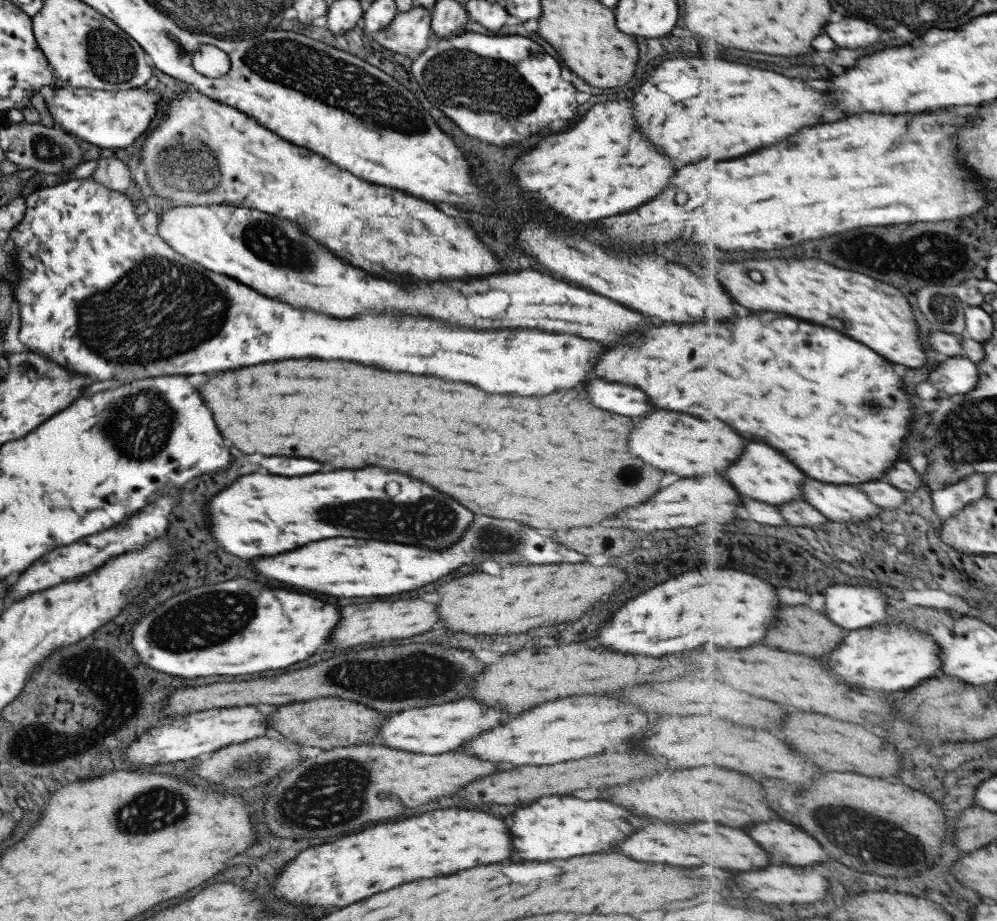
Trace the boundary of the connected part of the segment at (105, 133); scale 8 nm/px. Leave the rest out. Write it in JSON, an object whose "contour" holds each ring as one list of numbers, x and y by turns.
{"contour":[[71,87,53,88,53,109,48,112,54,127,65,130,70,135,79,136,93,146,101,148,125,148,133,144,155,118,155,102,160,97,152,90,139,87,117,92,106,90,74,89]]}

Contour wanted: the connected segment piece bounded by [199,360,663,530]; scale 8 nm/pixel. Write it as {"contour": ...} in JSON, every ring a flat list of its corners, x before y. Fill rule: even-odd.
{"contour":[[287,360,287,362,259,364,259,366,239,368,233,372,223,372,219,376,209,378,199,388,199,394,203,398,203,404,213,412,213,420,219,426,221,436,227,438,237,450,241,450,245,454,259,452,263,456,311,458,321,464,331,464,337,470,339,468,361,468,361,466,379,466,379,468,395,470,395,472,407,474,409,478,419,478,419,482,425,482,431,488,451,496,455,502,459,502,461,506,465,506,473,514,487,514,491,518,507,518,507,520,523,522,525,526,531,526,531,528,567,530,567,528,575,528,575,526,591,526,601,520,609,520,619,510,623,510,627,506,635,506,635,504,647,500,653,492,657,492,659,480,663,476,659,470,655,472,650,465,645,465,639,458,629,454,625,442,627,442,627,434,633,426,631,418,593,408,587,402,587,396,583,390,557,390,555,394,547,394,547,398,519,398,517,394,485,394,483,390,477,390,475,386,461,384,461,382,443,382,439,378,423,378,423,376,411,376,411,374,399,374,399,372,391,374,391,372,367,368,367,366,353,364,353,362],[569,484,577,484,579,488,573,490,573,486,569,488],[569,492,579,492,575,496,583,496,583,498,565,498,565,496,569,496]]}

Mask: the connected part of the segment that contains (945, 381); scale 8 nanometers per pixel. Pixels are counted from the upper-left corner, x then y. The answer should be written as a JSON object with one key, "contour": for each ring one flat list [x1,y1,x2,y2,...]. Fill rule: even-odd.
{"contour":[[965,356,942,357,928,382,947,395,964,395,979,385,979,368]]}

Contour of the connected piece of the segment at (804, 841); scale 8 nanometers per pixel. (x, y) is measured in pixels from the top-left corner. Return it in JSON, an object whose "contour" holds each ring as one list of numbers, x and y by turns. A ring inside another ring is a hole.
{"contour":[[761,822,749,834,779,864,793,862,795,866,809,866,829,860,829,854,813,836,787,822]]}

